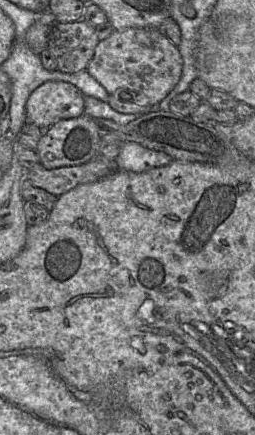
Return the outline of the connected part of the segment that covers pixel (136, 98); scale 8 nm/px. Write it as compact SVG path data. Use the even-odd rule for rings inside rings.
M156 28L119 29L98 42L86 70L110 95L118 92L121 100L156 107L179 82L182 74L182 58L178 48Z

